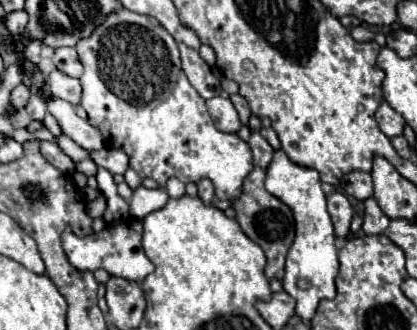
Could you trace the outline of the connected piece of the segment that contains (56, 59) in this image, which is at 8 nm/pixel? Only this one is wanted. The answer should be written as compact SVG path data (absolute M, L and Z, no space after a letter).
M56 48L52 62L60 72L66 72L68 76L74 76L74 78L82 76L82 64L74 48Z

